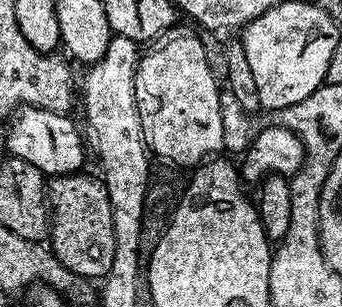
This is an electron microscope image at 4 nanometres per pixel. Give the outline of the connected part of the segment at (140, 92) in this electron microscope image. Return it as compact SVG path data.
M173 36L162 39L149 53L137 62L135 74L135 102L145 143L154 157L162 156L165 162L182 170L193 170L216 157L223 149L222 89L217 88L205 44L197 36Z

